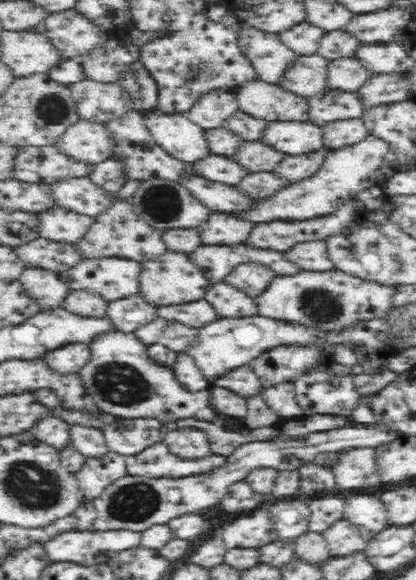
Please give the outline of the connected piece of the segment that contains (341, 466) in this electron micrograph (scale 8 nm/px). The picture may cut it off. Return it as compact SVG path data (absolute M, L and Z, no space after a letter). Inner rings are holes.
M375 447L352 448L341 452L332 470L336 486L341 490L351 490L371 488L373 484L381 482L376 454Z

